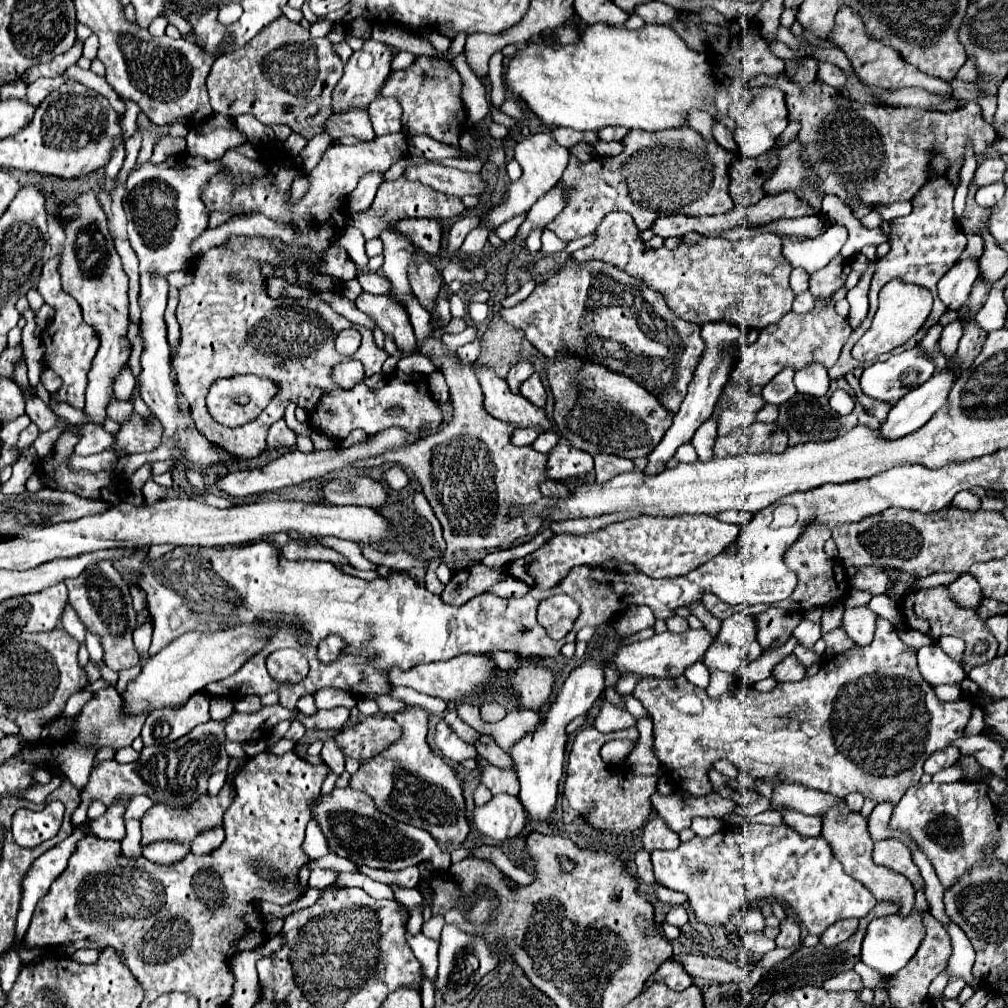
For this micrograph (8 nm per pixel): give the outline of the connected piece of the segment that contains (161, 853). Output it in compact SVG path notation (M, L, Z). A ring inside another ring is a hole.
M156 840L147 845L142 855L152 862L176 862L178 858L186 856L190 852L188 842L174 842L174 840Z

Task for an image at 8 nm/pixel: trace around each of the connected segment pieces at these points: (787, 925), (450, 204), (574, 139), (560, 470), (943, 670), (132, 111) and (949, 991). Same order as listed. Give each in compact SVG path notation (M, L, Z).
M784 918L780 922L780 934L776 938L778 948L794 948L800 944L800 924L794 918Z
M400 176L398 180L384 180L382 186L378 188L378 194L372 202L372 206L364 212L354 212L350 214L350 224L360 228L364 234L364 240L372 240L378 238L378 234L382 232L380 228L386 226L386 222L396 222L402 218L454 218L460 216L466 210L466 206L462 204L460 198L454 196L446 196L442 192L432 190L426 184L408 180L404 176Z
M556 128L556 130L552 130L552 134L558 136L562 146L566 146L566 148L572 148L578 142L588 142L588 144L600 142L598 132L576 132L576 130L570 130L570 128Z
M560 440L550 452L548 452L548 462L546 462L546 478L550 480L566 480L566 478L582 478L588 472L592 472L592 456L586 454L584 450L578 450L570 446L568 442Z
M926 646L918 650L918 668L928 684L960 684L966 672L958 662L954 662L940 646Z
M123 100L124 104L128 106L126 110L126 118L122 120L122 130L124 130L124 142L134 134L138 132L138 126L136 126L136 114L138 114L138 106L134 106L131 100Z
M952 978L944 990L944 998L956 998L956 994L960 994L960 990L966 986L964 978Z

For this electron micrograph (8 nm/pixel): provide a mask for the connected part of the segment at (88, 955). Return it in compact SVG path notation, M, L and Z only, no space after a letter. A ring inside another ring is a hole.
M82 948L77 950L71 958L79 963L93 964L96 963L99 957L99 951L94 949Z

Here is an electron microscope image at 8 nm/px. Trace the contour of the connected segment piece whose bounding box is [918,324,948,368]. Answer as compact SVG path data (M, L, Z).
M934 324L934 326L928 330L926 338L918 344L918 348L922 348L924 352L928 352L928 354L930 354L930 358L932 358L932 360L934 360L934 364L936 364L936 368L942 368L944 364L948 364L948 360L942 356L940 348L938 348L940 334L942 334L942 326L940 326L940 324Z

